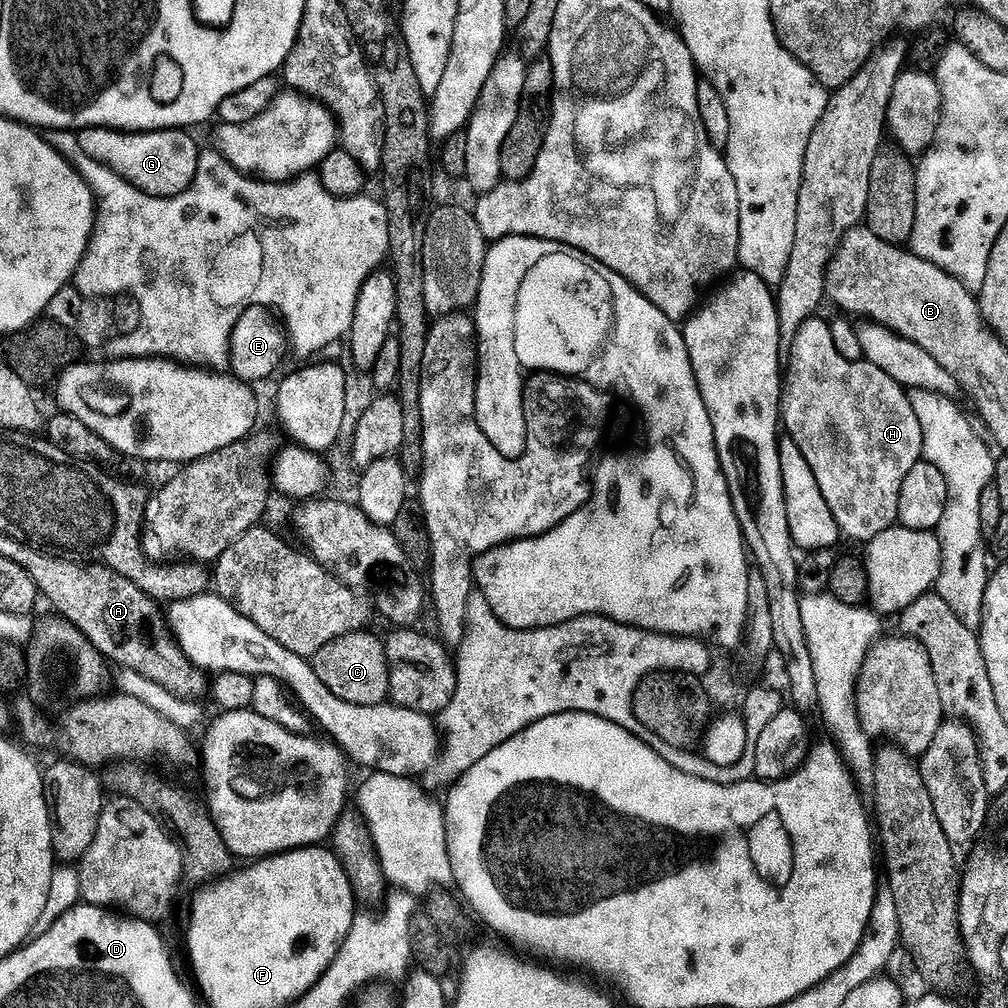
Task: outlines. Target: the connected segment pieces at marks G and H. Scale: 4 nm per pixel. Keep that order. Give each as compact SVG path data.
M86 128L79 131L78 144L85 159L110 166L115 173L158 198L182 194L198 174L201 145L196 145L191 131L163 128L157 132L126 132L115 128Z
M813 318L805 322L798 330L796 337L790 341L792 348L792 357L786 360L786 381L782 386L782 428L786 433L787 439L802 450L802 458L810 462L810 470L814 470L814 478L818 478L818 490L822 490L822 498L826 498L826 506L830 506L830 514L838 522L841 533L852 540L861 540L867 542L878 538L886 529L893 527L899 518L899 496L902 494L903 484L906 482L907 475L914 469L914 466L922 460L923 450L923 432L919 425L918 415L915 414L911 405L909 393L886 370L878 370L870 361L861 359L858 361L848 361L838 352L834 344L834 337L831 333L831 323L826 319Z

